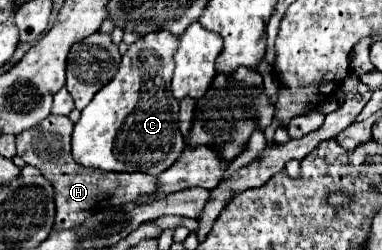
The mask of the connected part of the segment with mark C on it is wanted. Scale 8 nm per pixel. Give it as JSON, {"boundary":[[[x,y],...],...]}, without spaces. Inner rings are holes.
{"boundary":[[[164,30],[150,32],[128,46],[116,76],[110,80],[110,84],[98,90],[90,106],[82,110],[82,118],[74,124],[72,156],[76,158],[76,162],[106,170],[106,172],[108,170],[146,172],[146,174],[158,176],[178,160],[178,156],[186,148],[186,142],[178,130],[178,100],[170,92],[170,80],[174,72],[172,54],[176,48],[178,48],[178,38],[174,38],[172,34],[166,34]]]}

